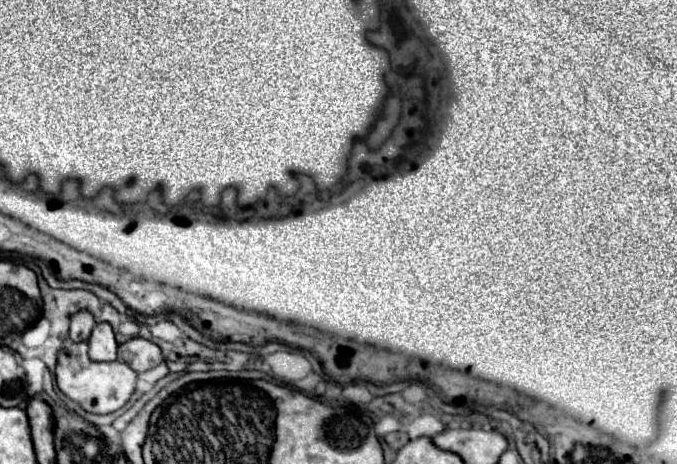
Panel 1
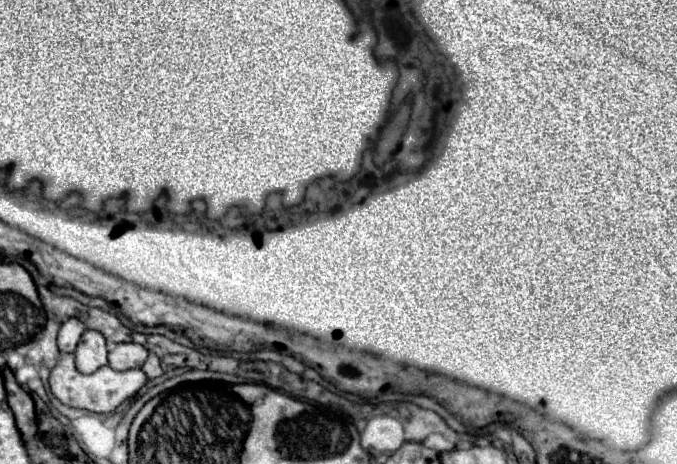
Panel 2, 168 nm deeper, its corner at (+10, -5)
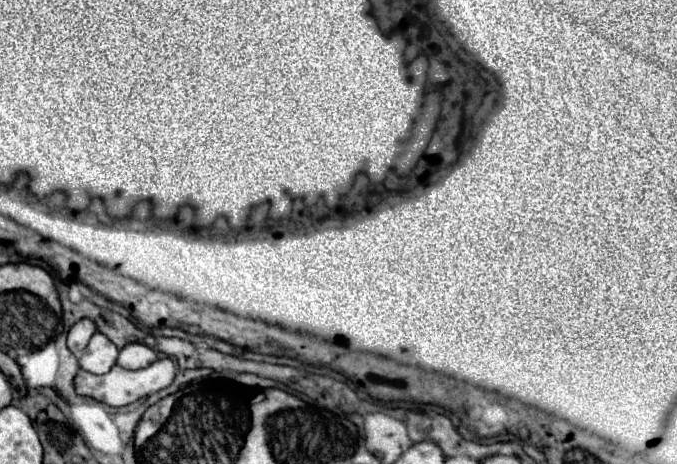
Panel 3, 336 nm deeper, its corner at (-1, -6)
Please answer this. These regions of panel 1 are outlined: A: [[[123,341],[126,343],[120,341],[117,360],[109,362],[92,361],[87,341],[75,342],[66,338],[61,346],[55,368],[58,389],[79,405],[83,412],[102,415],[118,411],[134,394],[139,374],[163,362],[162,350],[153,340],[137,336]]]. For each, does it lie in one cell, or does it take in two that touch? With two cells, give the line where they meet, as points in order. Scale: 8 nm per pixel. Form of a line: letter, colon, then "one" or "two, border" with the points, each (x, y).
A: two, border (117, 360), (127, 364), (138, 374)

